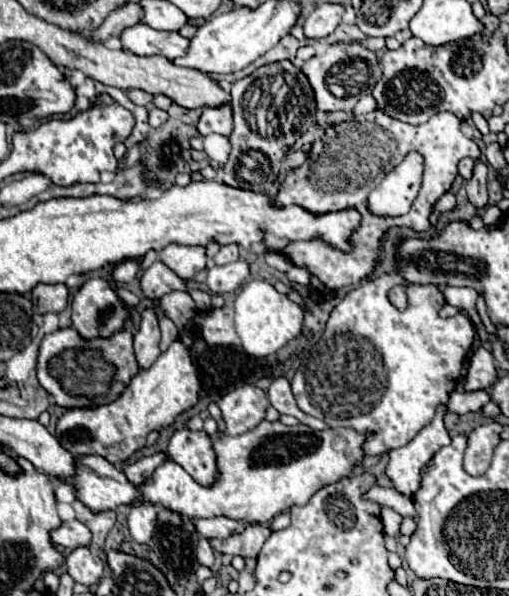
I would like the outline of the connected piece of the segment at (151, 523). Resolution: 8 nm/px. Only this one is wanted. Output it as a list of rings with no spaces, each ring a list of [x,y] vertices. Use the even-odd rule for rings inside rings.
[[[140,504],[130,508],[128,530],[138,544],[146,544],[152,538],[158,524],[157,510],[154,504]]]

